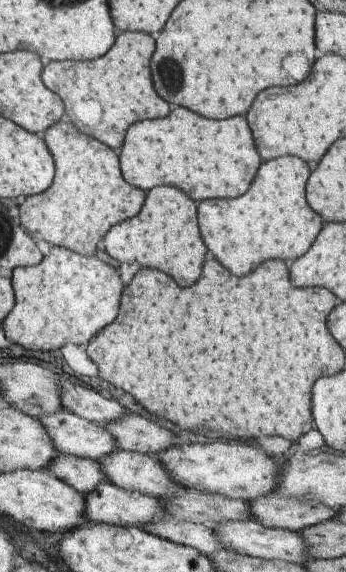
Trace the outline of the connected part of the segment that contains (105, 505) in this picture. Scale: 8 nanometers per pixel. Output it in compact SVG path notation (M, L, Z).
M108 481L84 494L84 503L84 517L94 524L138 527L166 514L159 497L124 491Z

